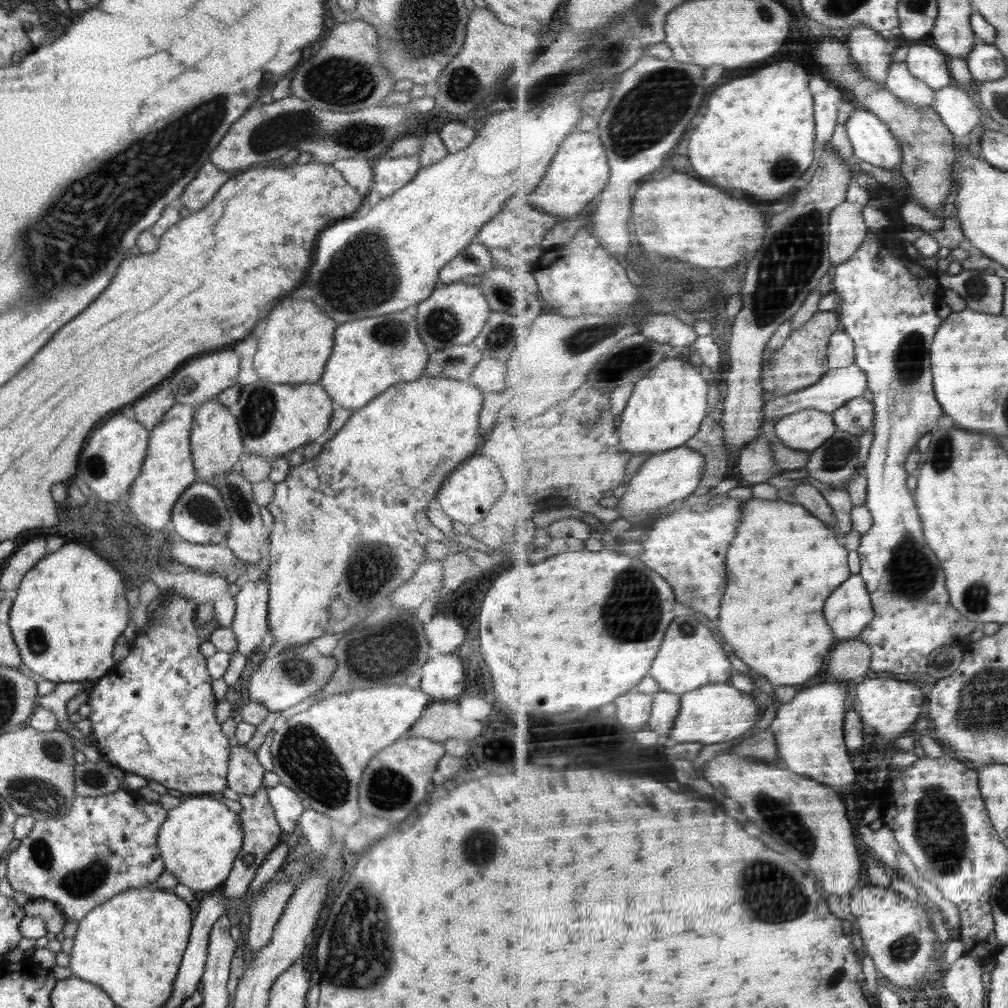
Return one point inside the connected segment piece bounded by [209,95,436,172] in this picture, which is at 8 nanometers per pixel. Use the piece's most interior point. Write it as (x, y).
(287, 127)

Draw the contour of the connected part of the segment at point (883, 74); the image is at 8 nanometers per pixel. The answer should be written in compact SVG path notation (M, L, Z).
M868 25L857 26L845 37L864 76L874 84L886 85L894 63L893 48L888 40L879 30Z

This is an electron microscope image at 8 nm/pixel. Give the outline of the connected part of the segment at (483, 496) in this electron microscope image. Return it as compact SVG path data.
M484 455L468 458L446 477L446 484L442 483L436 500L453 521L462 522L464 525L476 524L491 511L494 503L505 491L505 482L501 473L491 458L486 458Z

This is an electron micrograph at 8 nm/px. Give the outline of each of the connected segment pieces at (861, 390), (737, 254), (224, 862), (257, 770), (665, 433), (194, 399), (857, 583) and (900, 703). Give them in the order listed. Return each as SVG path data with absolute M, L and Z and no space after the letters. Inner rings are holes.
M858 364L849 366L848 368L831 369L818 384L810 386L787 394L779 396L775 394L775 399L766 403L765 422L766 420L775 420L775 424L785 416L800 412L801 410L817 408L824 412L835 413L839 408L846 406L852 399L864 396L869 390L869 376L866 371Z
M682 172L670 178L664 178L664 180L646 182L644 186L640 186L640 192L635 198L633 224L638 232L638 240L642 242L641 246L646 248L650 254L658 254L664 258L676 258L682 262L690 262L692 266L704 266L708 270L732 268L742 262L742 246L748 250L748 258L754 258L767 236L768 222L764 218L764 212L758 206L752 206L748 200L740 202L738 198L732 198L720 188L708 186L696 178L692 180L688 174L682 174Z
M192 795L183 797L176 808L167 811L166 820L160 825L157 847L165 870L171 872L180 884L200 892L224 884L243 840L238 813L210 795Z
M245 745L231 748L227 770L227 787L239 795L253 795L263 788L262 776L266 769L260 765L256 751L249 750Z
M672 356L653 368L637 382L632 396L620 417L622 448L634 455L656 454L685 446L702 428L710 414L710 382L698 366L692 366L686 357Z
M224 350L224 352L214 352L204 358L192 360L190 364L182 366L180 370L174 372L174 376L170 378L170 384L168 384L175 402L196 406L216 399L223 390L237 384L239 362L239 356L234 350Z
M860 573L834 592L826 606L826 617L840 643L859 638L873 623L876 619L873 597Z
M880 678L866 680L859 684L857 694L857 708L863 715L863 721L877 729L880 736L890 740L900 738L910 728L913 730L928 707L928 696L924 694L921 684L916 684L916 681L901 682L900 680L880 680Z

